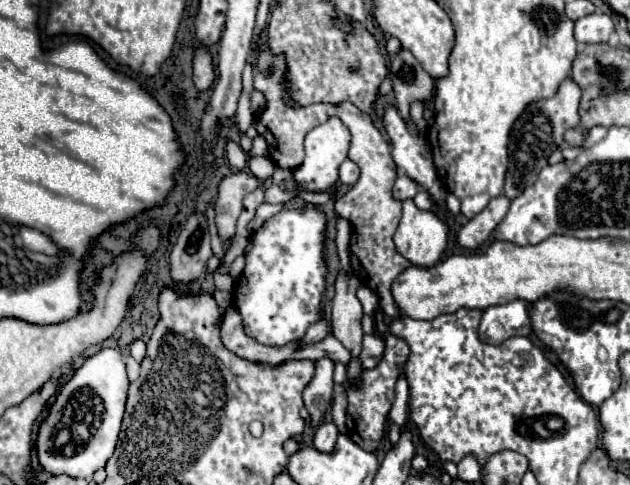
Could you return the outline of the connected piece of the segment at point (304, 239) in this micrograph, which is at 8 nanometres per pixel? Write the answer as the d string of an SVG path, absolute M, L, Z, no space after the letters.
M310 207L304 211L286 209L268 219L254 233L254 247L246 253L246 267L238 277L240 291L234 297L234 305L242 313L244 329L250 337L264 345L286 345L294 339L302 339L308 325L316 321L318 311L324 303L326 293L326 265L322 259L322 241L324 241L326 217L318 207Z

